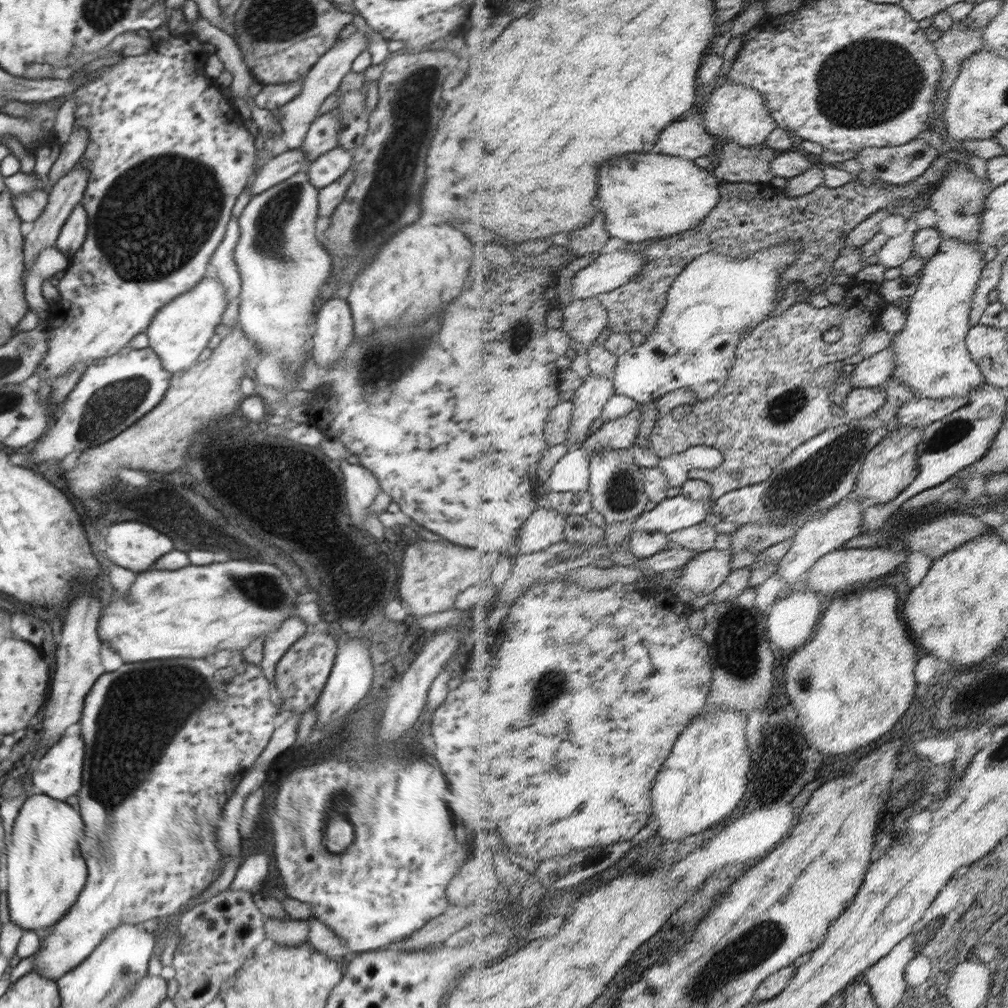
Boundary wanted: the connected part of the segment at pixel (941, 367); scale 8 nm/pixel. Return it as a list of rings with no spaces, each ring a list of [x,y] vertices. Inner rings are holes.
[[[944,237],[938,252],[930,257],[921,269],[923,272],[913,301],[907,304],[910,307],[908,327],[903,334],[894,340],[894,349],[897,353],[896,370],[892,377],[910,383],[913,391],[918,392],[920,398],[956,398],[967,396],[970,390],[984,383],[984,375],[977,362],[974,362],[969,352],[965,338],[972,329],[969,326],[972,298],[975,295],[978,282],[985,276],[984,263],[985,248],[980,240],[960,241],[954,237]]]

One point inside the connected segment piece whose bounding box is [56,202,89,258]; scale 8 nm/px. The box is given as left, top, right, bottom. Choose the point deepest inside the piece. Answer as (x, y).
(74, 231)

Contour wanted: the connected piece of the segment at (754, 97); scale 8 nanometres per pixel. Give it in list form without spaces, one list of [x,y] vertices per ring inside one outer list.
[[[724,79],[713,88],[713,96],[707,104],[706,125],[719,140],[736,141],[744,146],[764,144],[779,127],[762,91],[729,79]]]

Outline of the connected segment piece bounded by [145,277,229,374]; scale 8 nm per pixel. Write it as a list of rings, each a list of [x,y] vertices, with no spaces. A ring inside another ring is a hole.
[[[204,277],[194,288],[162,306],[145,331],[149,339],[148,347],[160,358],[162,367],[172,374],[178,374],[182,369],[198,363],[199,355],[215,335],[228,303],[226,289],[219,277]]]

